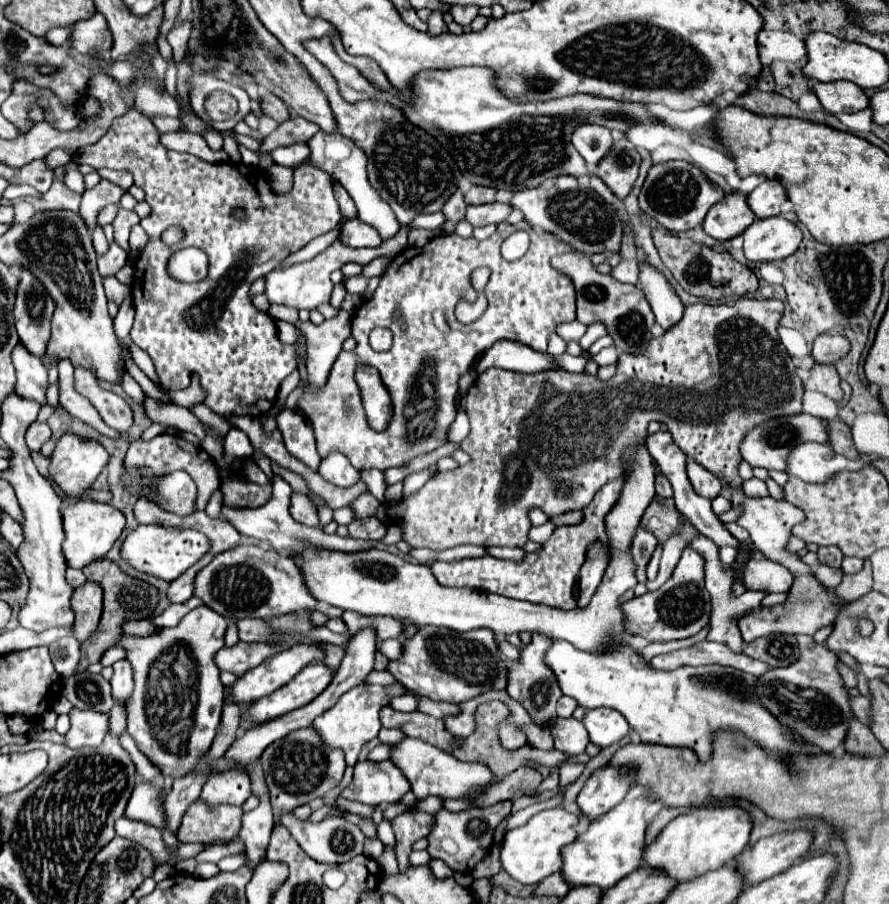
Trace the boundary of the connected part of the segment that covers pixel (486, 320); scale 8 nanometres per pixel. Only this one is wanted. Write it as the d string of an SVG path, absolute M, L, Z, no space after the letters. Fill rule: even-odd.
M521 221L521 225L499 223L497 231L485 241L477 241L475 237L463 239L451 233L433 237L425 247L409 245L395 255L373 297L353 313L351 329L357 341L355 349L339 353L321 393L311 395L305 391L299 401L299 409L313 423L319 455L325 457L329 451L341 451L357 471L385 471L389 467L405 467L415 457L445 445L447 431L457 415L459 377L471 369L477 355L483 355L499 339L511 339L529 345L535 351L547 351L549 337L555 335L557 325L575 321L573 283L549 263L551 255L567 251L575 249L567 247L567 243L559 243L555 235L543 235L527 221ZM519 229L529 231L531 247L521 259L505 261L499 251L501 243ZM483 265L491 269L485 287L487 309L477 321L463 325L455 317L455 305L459 297L465 297L469 303L477 301L477 291L471 285L471 271ZM395 307L401 307L403 311L407 323L405 329L399 329L393 323ZM375 327L389 327L393 331L393 345L389 351L375 351L369 345L369 333ZM359 365L379 369L393 399L393 417L381 433L373 431L363 415L355 381L355 369Z

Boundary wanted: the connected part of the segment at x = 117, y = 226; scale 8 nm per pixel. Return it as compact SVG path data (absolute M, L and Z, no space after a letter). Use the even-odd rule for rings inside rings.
M119 209L115 221L113 221L113 229L115 229L115 243L121 247L129 247L129 231L133 225L139 223L139 217L135 215L135 211L127 211L127 209Z

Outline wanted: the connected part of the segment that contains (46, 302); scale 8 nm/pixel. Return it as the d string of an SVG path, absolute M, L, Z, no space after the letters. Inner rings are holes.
M23 269L15 303L15 327L21 343L35 357L43 357L47 351L53 309L55 303L47 295L45 287L27 269Z

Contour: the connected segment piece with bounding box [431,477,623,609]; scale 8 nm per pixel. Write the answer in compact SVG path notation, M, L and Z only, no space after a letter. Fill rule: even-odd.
M615 479L607 485L603 485L593 501L583 509L585 519L579 525L573 527L557 527L547 543L543 543L543 549L537 553L529 553L523 563L515 561L503 561L495 559L491 555L479 557L479 559L463 559L463 561L435 561L431 565L431 571L435 579L441 585L451 585L451 587L471 587L479 591L489 591L513 599L523 599L531 603L543 603L559 609L575 609L577 599L575 599L575 583L579 569L585 561L585 551L593 541L603 541L607 549L607 535L605 535L605 515L617 501L617 495L621 491L623 479Z

